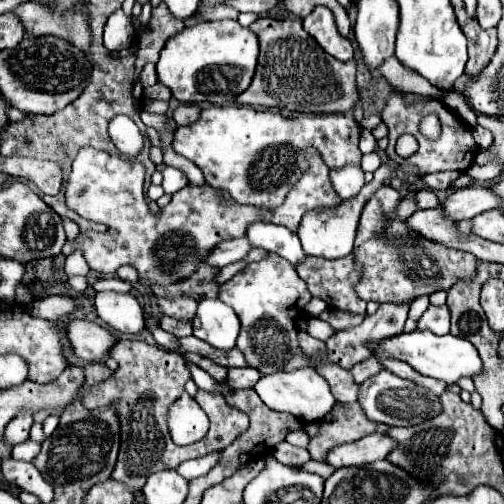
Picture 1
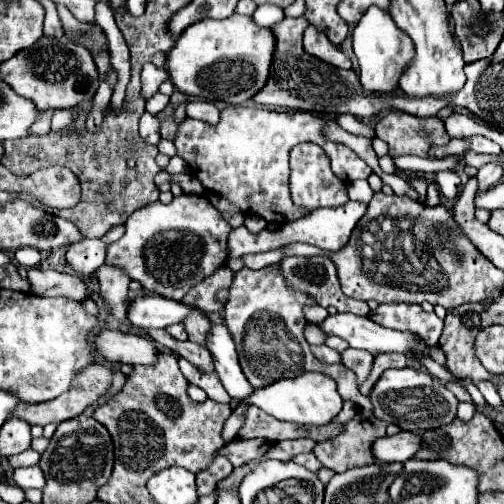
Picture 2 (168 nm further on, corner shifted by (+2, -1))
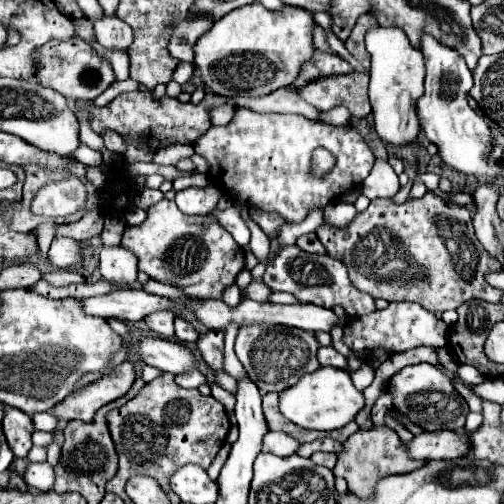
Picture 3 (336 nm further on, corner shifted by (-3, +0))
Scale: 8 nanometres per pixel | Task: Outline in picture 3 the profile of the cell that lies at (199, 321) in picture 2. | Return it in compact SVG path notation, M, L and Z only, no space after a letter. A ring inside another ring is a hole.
M209 330L207 334L201 334L197 348L213 370L223 370L223 330Z

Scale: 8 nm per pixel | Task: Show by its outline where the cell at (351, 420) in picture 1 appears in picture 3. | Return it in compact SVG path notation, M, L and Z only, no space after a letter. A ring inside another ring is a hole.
M375 426L371 430L357 430L349 440L343 442L343 450L337 452L337 464L333 468L335 476L343 476L349 484L349 490L353 490L357 496L367 498L373 492L373 486L377 478L389 476L389 474L405 474L421 466L423 462L415 462L405 454L405 444L399 440L395 430L385 426Z

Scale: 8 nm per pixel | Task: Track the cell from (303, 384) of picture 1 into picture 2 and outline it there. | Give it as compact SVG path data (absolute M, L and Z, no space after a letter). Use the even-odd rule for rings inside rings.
M302 373L294 379L280 379L268 387L256 389L248 403L260 407L262 411L280 421L290 421L306 427L328 425L342 411L342 397L338 393L336 381L332 381L324 373Z

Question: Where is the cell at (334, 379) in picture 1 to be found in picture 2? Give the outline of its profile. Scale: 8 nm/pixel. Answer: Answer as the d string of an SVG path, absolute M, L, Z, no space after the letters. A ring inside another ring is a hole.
M270 265L258 271L240 269L238 273L234 273L234 281L230 285L230 299L224 307L224 317L226 317L226 327L236 343L236 351L246 379L254 385L254 389L260 389L284 377L298 377L304 371L320 371L330 375L338 383L342 399L350 399L362 409L372 411L370 399L360 395L356 387L356 375L352 375L350 369L346 369L342 363L338 365L320 363L312 355L310 345L302 335L306 325L302 313L304 305L316 305L316 301L304 293L292 291L284 283L278 265Z

